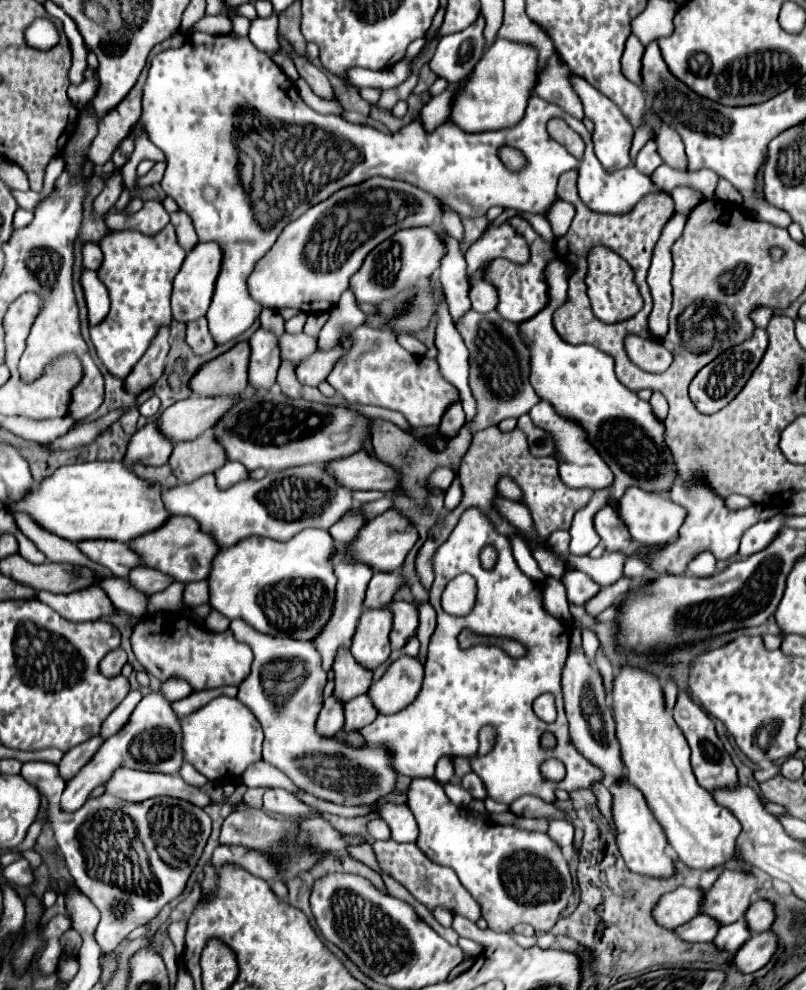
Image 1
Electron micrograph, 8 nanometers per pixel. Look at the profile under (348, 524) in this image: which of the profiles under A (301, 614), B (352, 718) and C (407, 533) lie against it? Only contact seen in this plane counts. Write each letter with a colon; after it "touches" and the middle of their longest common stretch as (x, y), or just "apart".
A: touches (332, 537)
B: apart
C: touches (354, 537)

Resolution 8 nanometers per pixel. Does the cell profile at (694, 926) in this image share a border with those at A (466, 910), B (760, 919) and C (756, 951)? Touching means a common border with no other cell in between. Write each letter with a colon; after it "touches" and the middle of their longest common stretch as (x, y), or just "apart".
A: apart
B: apart
C: apart

